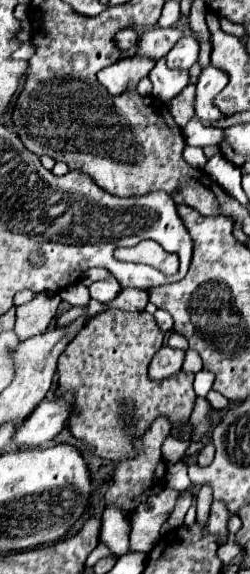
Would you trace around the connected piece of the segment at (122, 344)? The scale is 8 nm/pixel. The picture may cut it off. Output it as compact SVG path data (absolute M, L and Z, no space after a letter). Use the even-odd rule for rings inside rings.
M111 308L89 318L85 328L59 356L57 392L71 392L77 408L77 414L69 420L69 430L99 458L119 460L133 456L133 440L161 414L169 416L171 424L177 428L189 420L197 398L193 392L193 374L177 372L177 376L159 382L147 376L149 362L162 347L163 340L164 332L149 312L123 312ZM125 404L135 408L131 436L121 418Z

